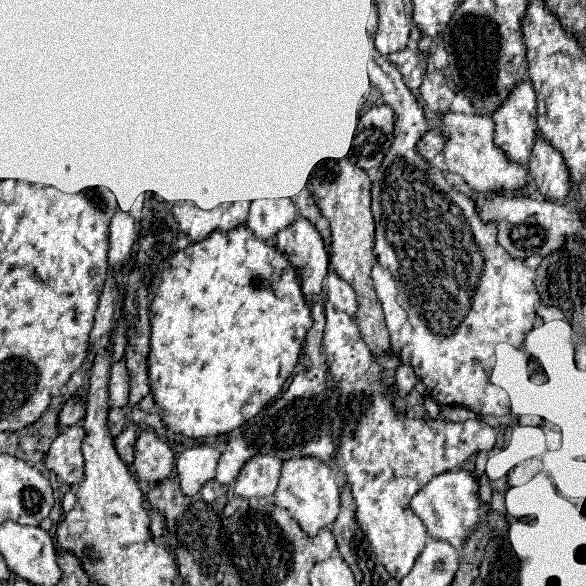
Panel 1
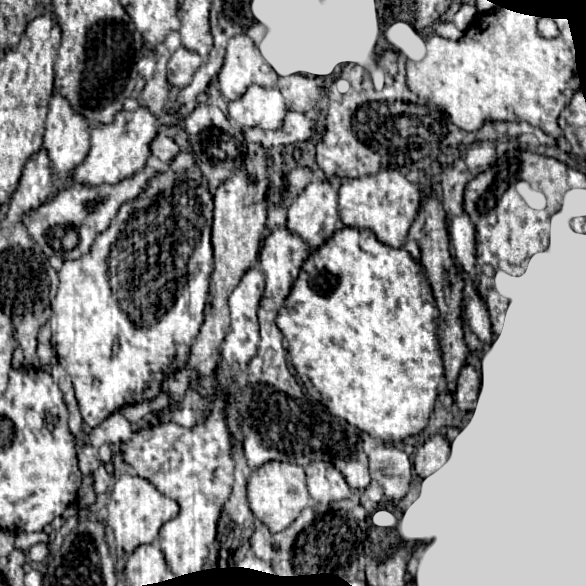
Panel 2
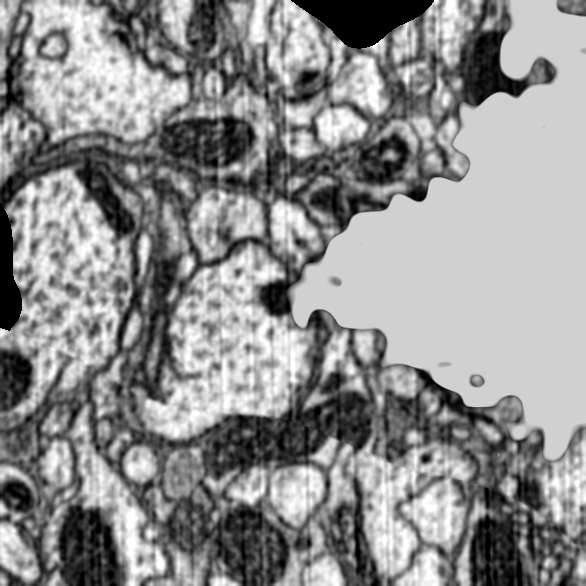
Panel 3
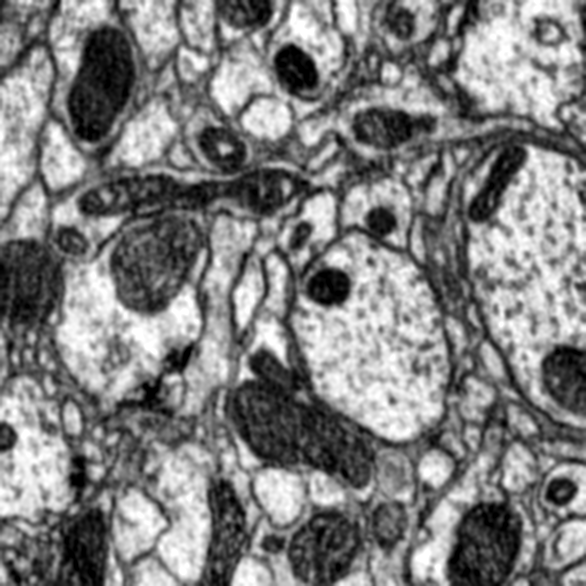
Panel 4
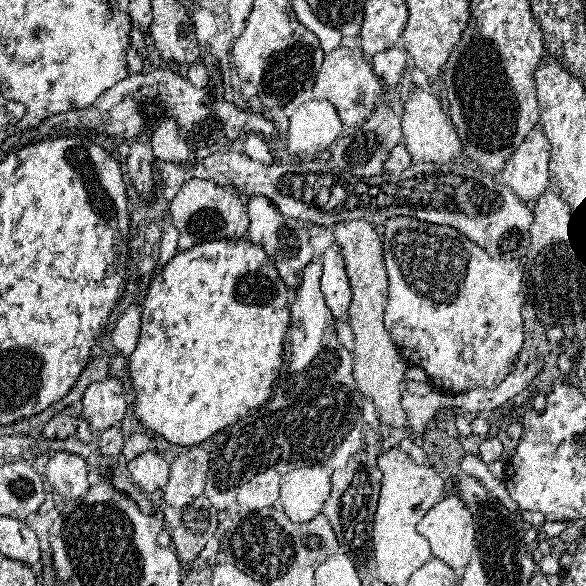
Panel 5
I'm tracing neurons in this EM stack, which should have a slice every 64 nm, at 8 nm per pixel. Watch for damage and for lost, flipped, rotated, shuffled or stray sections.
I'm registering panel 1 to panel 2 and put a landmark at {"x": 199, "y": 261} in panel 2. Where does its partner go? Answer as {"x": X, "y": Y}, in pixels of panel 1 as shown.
{"x": 386, "y": 261}

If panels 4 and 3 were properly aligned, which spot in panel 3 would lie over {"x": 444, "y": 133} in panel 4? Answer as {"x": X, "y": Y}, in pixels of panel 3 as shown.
{"x": 159, "y": 148}

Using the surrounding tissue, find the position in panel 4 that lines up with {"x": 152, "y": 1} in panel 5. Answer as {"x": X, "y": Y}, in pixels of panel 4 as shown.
{"x": 433, "y": 1}

